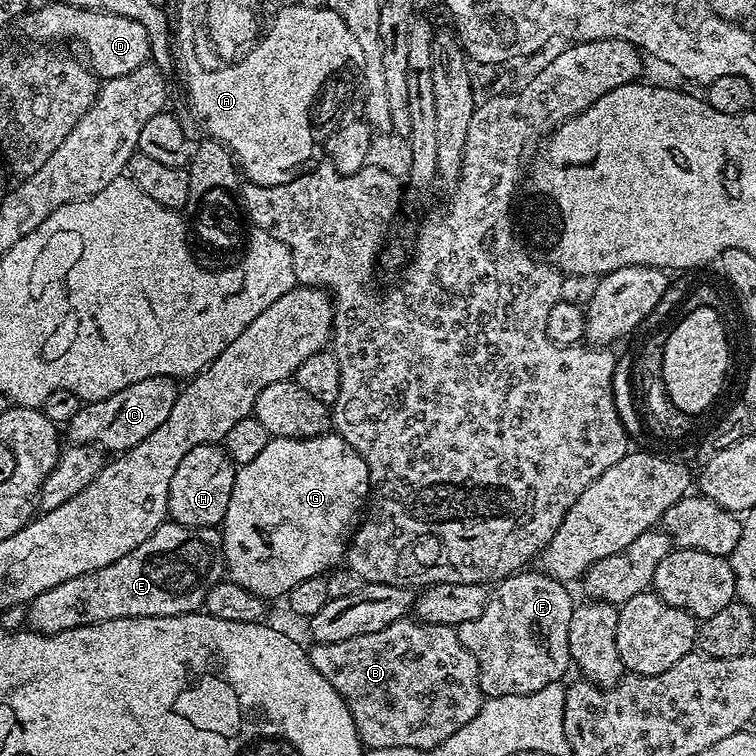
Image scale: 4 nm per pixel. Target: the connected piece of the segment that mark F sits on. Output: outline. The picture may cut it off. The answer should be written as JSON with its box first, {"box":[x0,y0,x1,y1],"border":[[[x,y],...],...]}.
{"box":[458,570,574,698],"border":[[[521,570],[505,580],[499,581],[491,589],[486,610],[474,622],[462,622],[458,629],[462,646],[474,654],[474,662],[478,662],[480,689],[485,698],[506,698],[518,694],[534,694],[534,690],[542,690],[542,686],[559,684],[565,678],[568,668],[573,667],[570,658],[570,618],[574,607],[574,599],[567,592],[565,585],[547,576],[542,570]]]}

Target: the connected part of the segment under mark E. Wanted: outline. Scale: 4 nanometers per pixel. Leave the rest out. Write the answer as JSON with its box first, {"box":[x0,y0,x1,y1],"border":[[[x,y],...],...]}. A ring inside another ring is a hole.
{"box":[27,522,225,636],"border":[[[165,522],[142,542],[135,550],[130,550],[126,558],[118,558],[110,566],[102,566],[102,570],[94,570],[90,574],[82,574],[78,578],[70,578],[70,582],[62,582],[62,586],[54,586],[27,605],[27,627],[33,632],[43,632],[52,636],[55,632],[70,630],[80,624],[101,624],[107,620],[118,618],[146,618],[147,616],[181,616],[187,612],[199,612],[204,607],[206,598],[215,584],[225,579],[224,566],[224,534],[219,527],[191,528],[175,522]]]}

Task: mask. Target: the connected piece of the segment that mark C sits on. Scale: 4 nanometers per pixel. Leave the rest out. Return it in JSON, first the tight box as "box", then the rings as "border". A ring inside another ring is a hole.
{"box":[66,377,180,454],"border":[[[173,377],[142,378],[142,382],[118,390],[118,394],[110,394],[110,398],[85,403],[66,425],[67,439],[73,444],[99,445],[108,454],[128,452],[166,422],[179,393],[180,388]]]}

